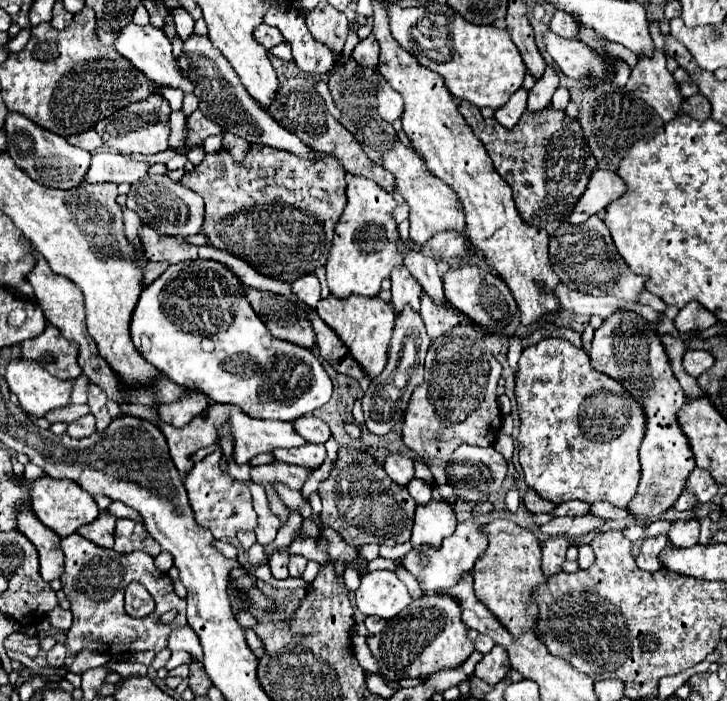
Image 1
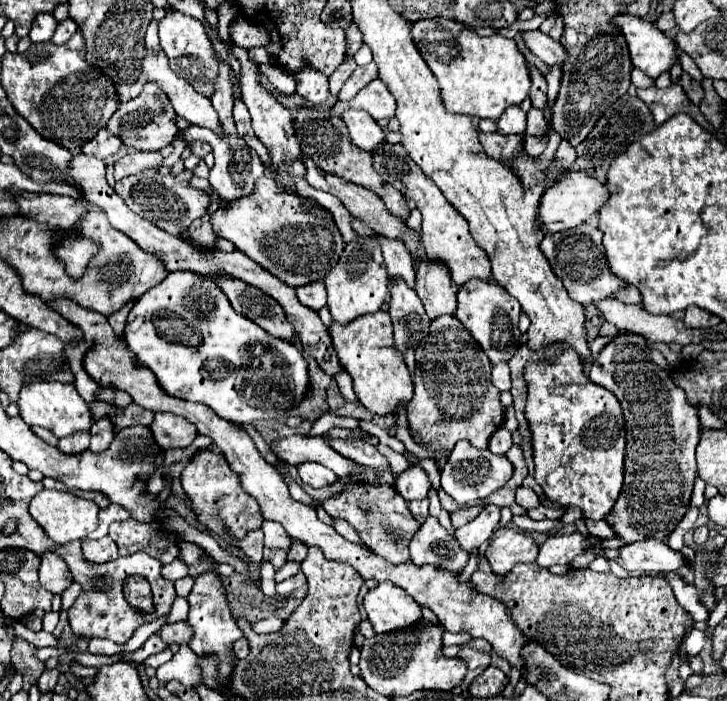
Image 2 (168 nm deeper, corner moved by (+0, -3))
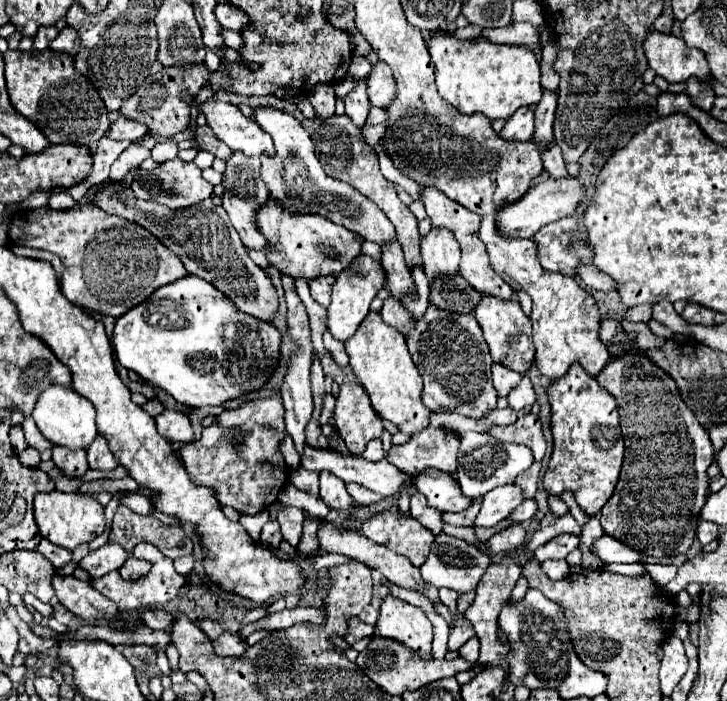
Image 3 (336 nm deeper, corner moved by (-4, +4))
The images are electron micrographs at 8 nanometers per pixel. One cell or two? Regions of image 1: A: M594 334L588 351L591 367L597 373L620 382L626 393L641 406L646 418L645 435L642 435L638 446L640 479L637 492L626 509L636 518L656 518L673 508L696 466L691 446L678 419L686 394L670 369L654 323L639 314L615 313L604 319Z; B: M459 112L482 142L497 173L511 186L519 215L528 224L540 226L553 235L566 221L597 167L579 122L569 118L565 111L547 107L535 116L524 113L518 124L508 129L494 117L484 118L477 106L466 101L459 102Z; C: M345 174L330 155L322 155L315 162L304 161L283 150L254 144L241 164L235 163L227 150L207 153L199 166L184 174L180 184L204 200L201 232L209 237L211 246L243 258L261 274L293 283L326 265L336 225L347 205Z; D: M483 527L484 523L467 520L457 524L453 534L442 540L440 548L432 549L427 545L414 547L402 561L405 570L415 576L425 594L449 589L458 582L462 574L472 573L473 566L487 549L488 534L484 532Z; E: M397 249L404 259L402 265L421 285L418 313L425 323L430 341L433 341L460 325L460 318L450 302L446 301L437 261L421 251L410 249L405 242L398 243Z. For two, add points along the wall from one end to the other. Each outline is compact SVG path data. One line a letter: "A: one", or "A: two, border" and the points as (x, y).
A: one
B: one
C: one
D: one
E: two, border (422, 291), (438, 303), (446, 302)

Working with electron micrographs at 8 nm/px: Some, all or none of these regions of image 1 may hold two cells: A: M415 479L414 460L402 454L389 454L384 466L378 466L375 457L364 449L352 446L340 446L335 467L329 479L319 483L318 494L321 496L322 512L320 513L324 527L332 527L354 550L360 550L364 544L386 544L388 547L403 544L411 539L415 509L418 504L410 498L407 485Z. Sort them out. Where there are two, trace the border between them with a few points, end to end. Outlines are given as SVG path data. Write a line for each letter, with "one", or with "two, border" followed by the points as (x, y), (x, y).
A: two, border (384, 466), (384, 471), (396, 483), (406, 487)

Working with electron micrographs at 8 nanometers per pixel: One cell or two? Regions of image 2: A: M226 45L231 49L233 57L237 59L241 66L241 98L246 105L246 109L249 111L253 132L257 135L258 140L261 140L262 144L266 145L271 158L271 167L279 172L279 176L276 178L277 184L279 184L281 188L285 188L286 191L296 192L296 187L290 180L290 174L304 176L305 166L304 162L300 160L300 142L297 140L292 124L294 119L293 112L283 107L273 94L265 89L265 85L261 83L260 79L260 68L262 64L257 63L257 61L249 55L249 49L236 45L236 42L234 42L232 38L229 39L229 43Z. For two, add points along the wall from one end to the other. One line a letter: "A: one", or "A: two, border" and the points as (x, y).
A: one

